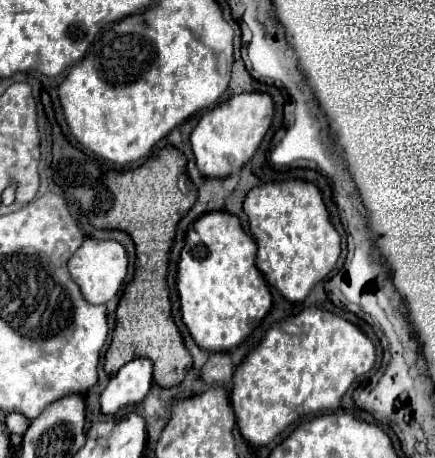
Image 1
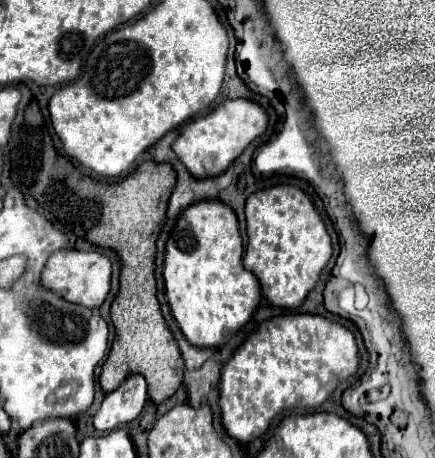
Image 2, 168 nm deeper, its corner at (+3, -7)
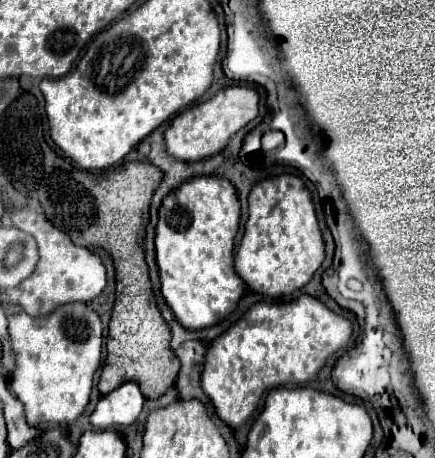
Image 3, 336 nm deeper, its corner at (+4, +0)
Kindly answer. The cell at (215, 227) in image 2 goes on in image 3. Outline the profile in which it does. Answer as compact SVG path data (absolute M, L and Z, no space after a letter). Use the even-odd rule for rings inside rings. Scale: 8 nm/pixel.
M218 175L184 181L164 197L156 225L156 263L162 295L186 329L212 327L228 317L242 293L244 281L232 267L240 203L234 185Z

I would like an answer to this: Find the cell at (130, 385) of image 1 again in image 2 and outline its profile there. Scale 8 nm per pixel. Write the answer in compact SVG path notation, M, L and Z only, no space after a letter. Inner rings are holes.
M141 374L127 376L117 390L105 394L101 408L93 418L95 430L109 432L135 420L141 414L147 398L149 394L145 378Z

